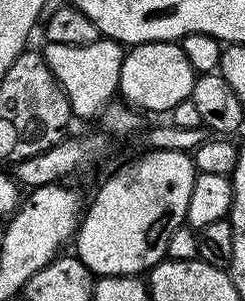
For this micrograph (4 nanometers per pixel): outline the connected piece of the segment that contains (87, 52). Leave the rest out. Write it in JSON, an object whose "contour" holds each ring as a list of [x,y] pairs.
{"contour":[[[102,36],[91,44],[45,42],[43,48],[47,68],[51,68],[55,80],[67,96],[72,117],[96,119],[118,93],[126,47],[114,38]]]}

